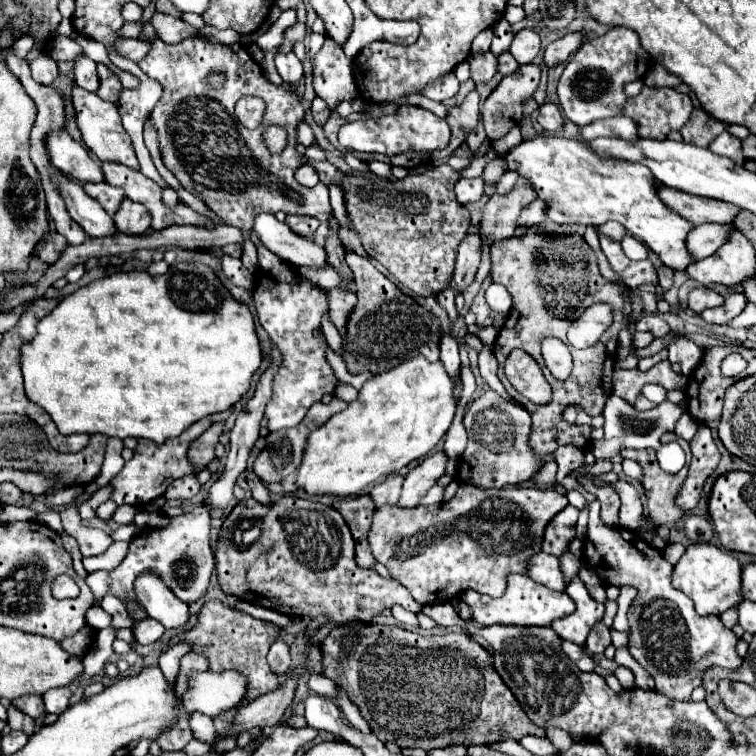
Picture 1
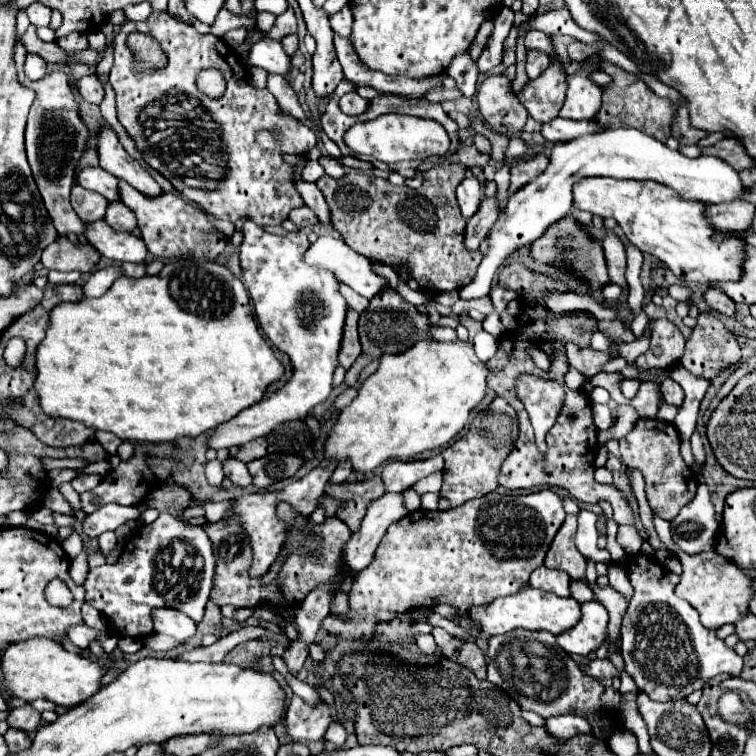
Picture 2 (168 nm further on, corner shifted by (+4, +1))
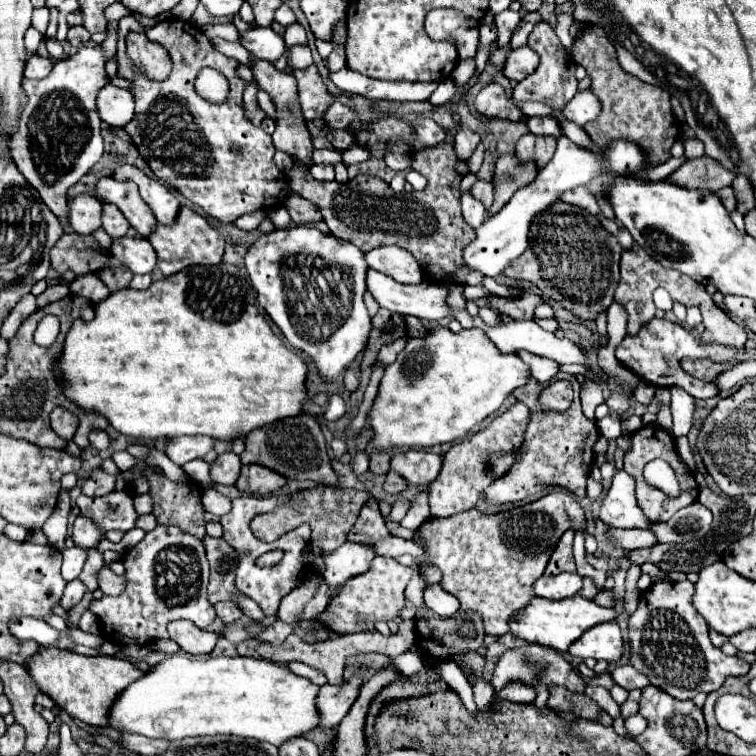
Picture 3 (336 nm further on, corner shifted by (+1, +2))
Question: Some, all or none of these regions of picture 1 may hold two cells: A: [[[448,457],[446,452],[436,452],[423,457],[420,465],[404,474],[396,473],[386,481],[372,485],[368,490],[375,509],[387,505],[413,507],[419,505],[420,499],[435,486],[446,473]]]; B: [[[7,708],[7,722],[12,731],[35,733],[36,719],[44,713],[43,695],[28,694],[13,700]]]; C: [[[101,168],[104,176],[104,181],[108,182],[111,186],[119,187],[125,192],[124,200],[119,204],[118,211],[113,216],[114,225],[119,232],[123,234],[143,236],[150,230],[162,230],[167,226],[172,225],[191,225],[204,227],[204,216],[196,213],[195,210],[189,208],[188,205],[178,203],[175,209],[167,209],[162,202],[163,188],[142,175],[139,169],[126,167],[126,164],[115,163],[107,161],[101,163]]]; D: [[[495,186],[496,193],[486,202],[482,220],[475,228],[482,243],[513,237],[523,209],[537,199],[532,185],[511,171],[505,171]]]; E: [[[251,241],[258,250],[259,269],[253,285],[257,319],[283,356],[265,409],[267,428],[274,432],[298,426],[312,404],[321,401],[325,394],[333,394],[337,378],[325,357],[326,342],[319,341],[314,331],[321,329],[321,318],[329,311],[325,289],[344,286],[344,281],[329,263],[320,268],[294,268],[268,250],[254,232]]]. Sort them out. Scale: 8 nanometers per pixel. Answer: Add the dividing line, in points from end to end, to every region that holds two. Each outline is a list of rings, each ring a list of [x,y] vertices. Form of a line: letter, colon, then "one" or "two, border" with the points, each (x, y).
A: two, border (403, 474), (400, 489), (397, 504)
B: two, border (12, 705), (24, 712), (35, 720)
C: two, border (125, 197), (141, 203), (146, 208), (150, 215), (151, 228)
D: two, border (519, 177), (508, 193), (496, 193)
E: two, border (296, 268), (296, 273), (299, 276), (305, 276), (324, 289)

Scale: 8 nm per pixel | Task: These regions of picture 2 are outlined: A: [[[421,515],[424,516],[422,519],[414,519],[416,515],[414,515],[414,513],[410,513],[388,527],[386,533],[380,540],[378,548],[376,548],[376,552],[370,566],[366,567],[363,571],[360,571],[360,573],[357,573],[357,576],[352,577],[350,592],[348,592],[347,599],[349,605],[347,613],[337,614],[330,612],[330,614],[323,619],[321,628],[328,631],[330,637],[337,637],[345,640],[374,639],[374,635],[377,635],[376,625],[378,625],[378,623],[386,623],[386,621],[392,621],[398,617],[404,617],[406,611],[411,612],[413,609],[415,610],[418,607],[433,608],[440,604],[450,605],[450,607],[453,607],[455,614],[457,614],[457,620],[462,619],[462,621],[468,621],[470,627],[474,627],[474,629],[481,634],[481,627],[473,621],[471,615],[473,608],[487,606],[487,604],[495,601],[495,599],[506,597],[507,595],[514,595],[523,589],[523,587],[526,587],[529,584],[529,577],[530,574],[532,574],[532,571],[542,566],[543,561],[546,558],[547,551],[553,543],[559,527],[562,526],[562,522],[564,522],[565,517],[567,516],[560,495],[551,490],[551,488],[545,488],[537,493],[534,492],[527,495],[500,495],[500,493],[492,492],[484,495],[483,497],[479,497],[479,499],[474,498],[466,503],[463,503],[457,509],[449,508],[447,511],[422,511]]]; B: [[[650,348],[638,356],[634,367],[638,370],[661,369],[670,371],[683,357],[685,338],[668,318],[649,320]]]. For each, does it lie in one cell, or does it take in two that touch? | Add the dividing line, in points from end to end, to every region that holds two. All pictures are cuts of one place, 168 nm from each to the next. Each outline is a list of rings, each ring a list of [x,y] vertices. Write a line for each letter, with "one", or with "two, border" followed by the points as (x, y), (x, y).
A: one
B: one

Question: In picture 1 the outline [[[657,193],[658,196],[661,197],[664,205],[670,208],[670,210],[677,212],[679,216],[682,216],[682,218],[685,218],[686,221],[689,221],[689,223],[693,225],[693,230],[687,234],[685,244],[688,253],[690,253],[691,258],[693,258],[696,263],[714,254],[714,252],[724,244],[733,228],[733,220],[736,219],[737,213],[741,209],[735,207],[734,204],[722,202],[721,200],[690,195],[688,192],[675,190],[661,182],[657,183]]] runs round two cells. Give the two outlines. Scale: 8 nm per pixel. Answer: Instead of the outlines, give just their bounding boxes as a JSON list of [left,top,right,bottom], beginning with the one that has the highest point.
[[657,182,741,227],[686,223,733,262]]

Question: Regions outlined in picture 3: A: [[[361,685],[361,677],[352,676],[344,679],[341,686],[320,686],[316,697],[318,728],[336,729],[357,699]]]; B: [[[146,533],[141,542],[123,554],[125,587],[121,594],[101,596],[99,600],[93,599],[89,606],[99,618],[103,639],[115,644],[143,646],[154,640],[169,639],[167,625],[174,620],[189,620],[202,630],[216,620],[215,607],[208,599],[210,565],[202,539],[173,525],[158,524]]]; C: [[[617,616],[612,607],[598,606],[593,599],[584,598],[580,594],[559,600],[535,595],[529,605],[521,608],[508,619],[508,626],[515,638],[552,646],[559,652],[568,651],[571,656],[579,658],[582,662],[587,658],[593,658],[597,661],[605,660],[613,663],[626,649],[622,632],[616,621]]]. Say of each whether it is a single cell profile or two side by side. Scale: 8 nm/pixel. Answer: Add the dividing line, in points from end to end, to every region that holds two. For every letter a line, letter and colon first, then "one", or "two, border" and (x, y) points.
A: one
B: one
C: two, border (615, 619), (609, 618), (590, 626), (568, 647), (568, 650)

